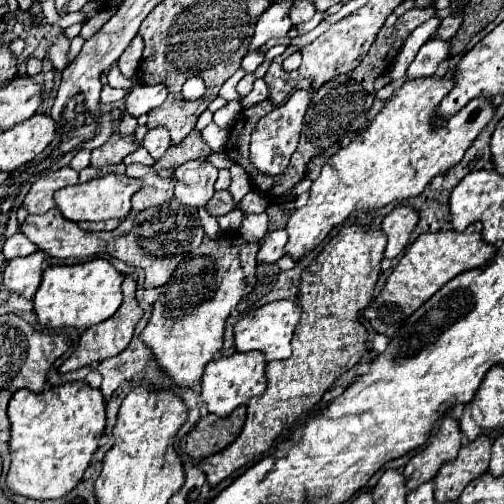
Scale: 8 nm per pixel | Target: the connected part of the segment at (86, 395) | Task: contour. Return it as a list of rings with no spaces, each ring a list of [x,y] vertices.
[[[66,382],[56,388],[50,388],[48,392],[28,392],[18,390],[8,406],[8,418],[12,422],[12,436],[10,436],[10,454],[12,454],[12,466],[6,476],[6,484],[14,494],[22,494],[26,498],[34,500],[52,500],[62,498],[72,488],[78,486],[82,480],[86,468],[90,466],[92,454],[98,450],[100,436],[106,428],[106,400],[100,390],[88,386],[86,382]]]

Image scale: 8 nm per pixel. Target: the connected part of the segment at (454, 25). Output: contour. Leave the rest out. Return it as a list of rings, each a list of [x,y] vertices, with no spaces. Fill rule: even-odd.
[[[458,14],[458,16],[448,16],[448,18],[444,18],[442,24],[440,24],[440,28],[438,28],[438,38],[450,40],[450,38],[460,30],[460,26],[462,26],[462,16],[460,16],[460,14]]]

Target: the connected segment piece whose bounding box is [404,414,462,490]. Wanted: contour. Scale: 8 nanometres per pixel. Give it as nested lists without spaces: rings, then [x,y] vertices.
[[[446,414],[434,440],[430,440],[424,452],[418,452],[406,464],[404,468],[406,488],[416,490],[420,484],[434,480],[442,464],[456,460],[460,448],[462,448],[462,432],[458,428],[458,422],[450,414]]]

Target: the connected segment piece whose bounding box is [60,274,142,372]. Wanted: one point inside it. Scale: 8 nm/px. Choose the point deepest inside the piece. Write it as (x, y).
(108, 338)

